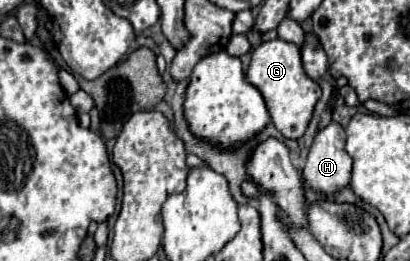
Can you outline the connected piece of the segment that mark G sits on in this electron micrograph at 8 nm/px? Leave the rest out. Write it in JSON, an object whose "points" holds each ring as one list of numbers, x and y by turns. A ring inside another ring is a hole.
{"points":[[231,35,227,51,231,55,251,53,251,63,247,69,247,81,253,83,261,91,273,125,289,139,301,137,305,133,309,121,311,121,315,103,321,97,321,87,305,75,305,69,301,63,301,49,295,43,283,41,283,39,265,41,257,47,253,47,245,35]]}

